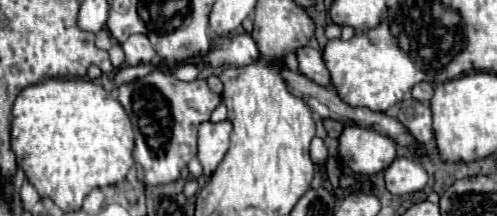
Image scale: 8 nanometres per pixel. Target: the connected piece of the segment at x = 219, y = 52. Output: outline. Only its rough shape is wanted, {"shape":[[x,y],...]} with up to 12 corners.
{"shape":[[244,33],[220,37],[202,65],[250,65],[260,59],[256,41]]}

